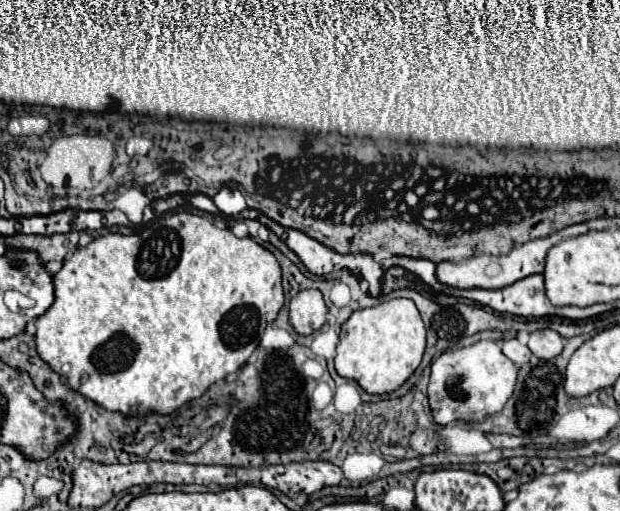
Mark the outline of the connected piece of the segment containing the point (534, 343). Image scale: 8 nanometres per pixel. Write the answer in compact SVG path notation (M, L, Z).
M542 329L542 331L534 331L530 335L528 341L528 349L538 357L538 359L554 359L562 353L564 349L564 337L560 337L556 331L550 329Z

